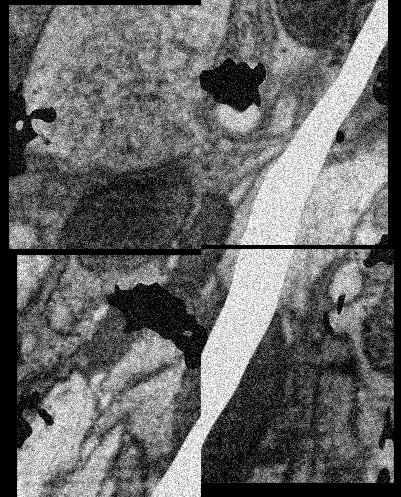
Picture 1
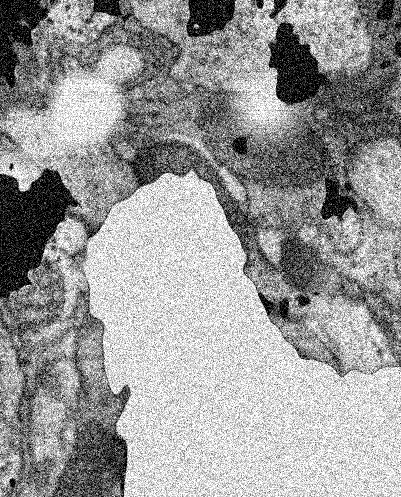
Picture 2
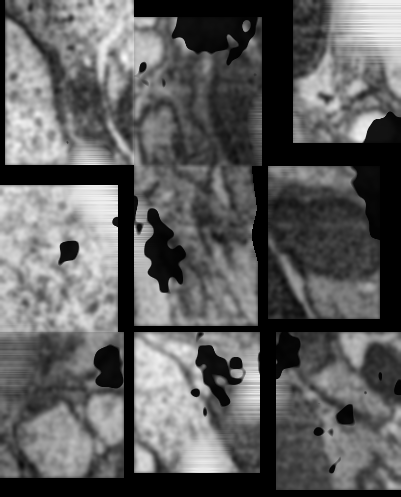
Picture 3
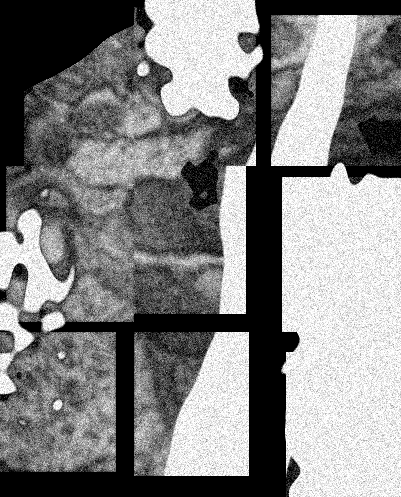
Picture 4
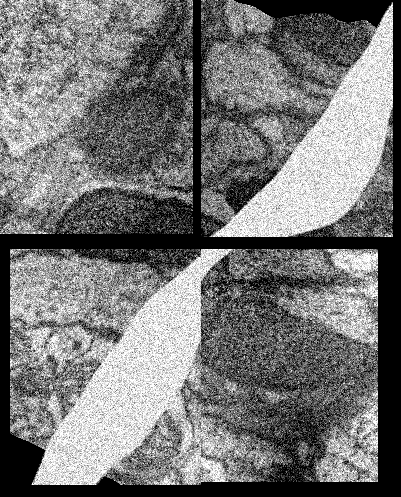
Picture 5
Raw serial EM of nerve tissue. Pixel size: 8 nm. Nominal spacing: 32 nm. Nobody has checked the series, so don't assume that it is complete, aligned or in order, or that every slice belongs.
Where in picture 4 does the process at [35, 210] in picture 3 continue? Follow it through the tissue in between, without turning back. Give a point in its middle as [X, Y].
[47, 376]

